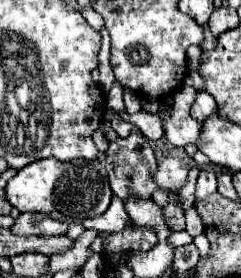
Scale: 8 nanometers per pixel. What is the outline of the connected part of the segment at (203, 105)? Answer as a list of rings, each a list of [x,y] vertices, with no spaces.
[[[205,91],[197,93],[195,103],[193,103],[193,107],[191,107],[191,117],[193,117],[195,121],[199,121],[199,123],[205,123],[211,115],[217,115],[217,107],[215,107],[213,97],[211,97],[209,93],[205,93]]]

